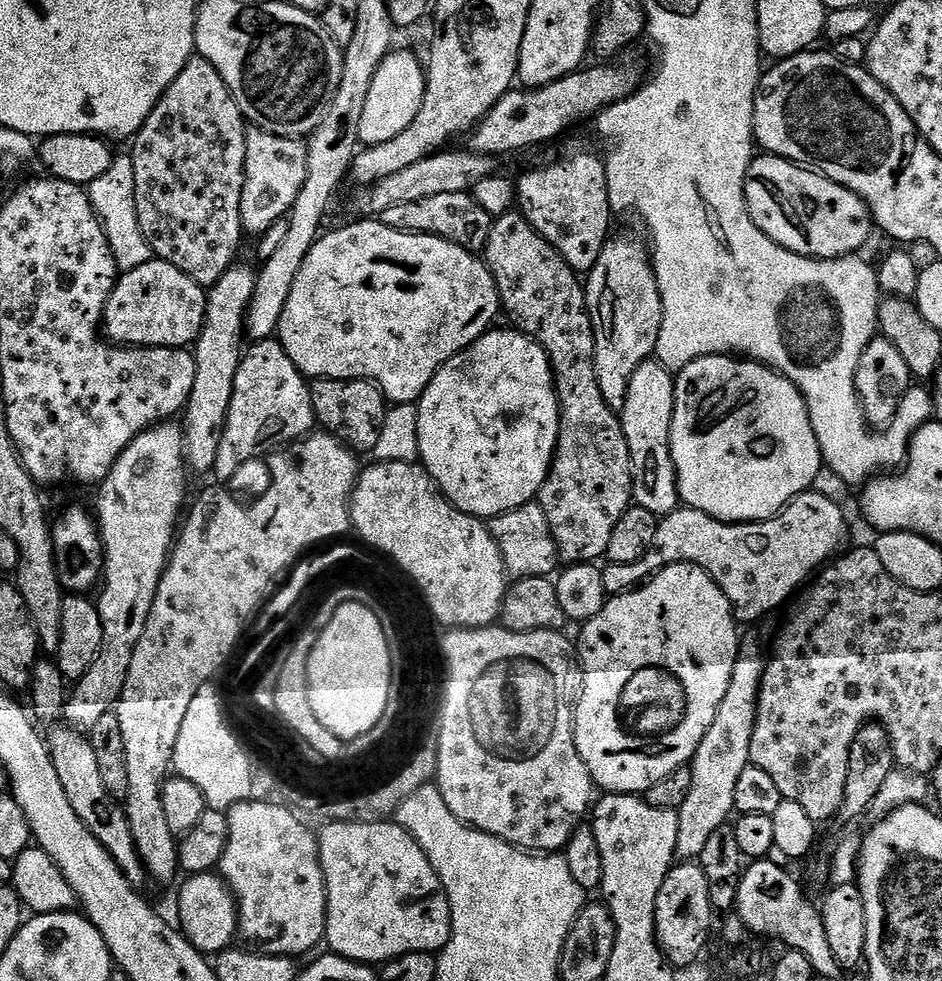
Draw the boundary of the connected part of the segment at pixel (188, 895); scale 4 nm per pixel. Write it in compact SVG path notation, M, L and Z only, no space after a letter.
M215 871L198 872L187 877L184 885L179 885L180 893L176 896L176 912L180 915L178 927L183 932L184 937L193 944L205 956L212 958L221 952L229 951L233 947L238 936L238 917L236 915L236 898L232 891L224 883L223 876Z

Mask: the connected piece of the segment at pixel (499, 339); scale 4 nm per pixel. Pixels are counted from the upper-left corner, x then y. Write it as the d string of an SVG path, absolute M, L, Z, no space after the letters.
M508 326L499 328L485 332L469 348L462 350L454 358L450 358L450 362L442 365L418 401L419 463L432 477L437 489L444 493L445 498L457 510L477 518L501 516L503 512L521 508L523 504L531 504L539 497L540 488L546 482L556 453L556 443L560 433L560 399L556 397L556 378L552 375L552 363L549 362L544 347L537 340L531 340L525 332L517 332Z

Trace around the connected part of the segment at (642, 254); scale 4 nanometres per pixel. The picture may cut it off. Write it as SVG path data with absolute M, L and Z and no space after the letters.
M632 236L609 238L602 254L598 254L598 262L587 273L586 299L596 343L598 390L602 390L606 406L620 413L634 370L653 359L662 330L662 298L645 241L643 244Z

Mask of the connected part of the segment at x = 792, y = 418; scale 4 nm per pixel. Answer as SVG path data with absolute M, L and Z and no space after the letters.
M735 355L707 356L690 362L678 373L675 382L676 405L672 419L672 457L676 467L676 485L680 491L681 501L687 507L702 510L713 516L715 520L755 522L777 516L793 498L812 488L812 483L822 467L818 438L814 438L814 426L810 426L810 414L803 394L781 372L776 372L773 368L767 368L754 360L737 358Z

